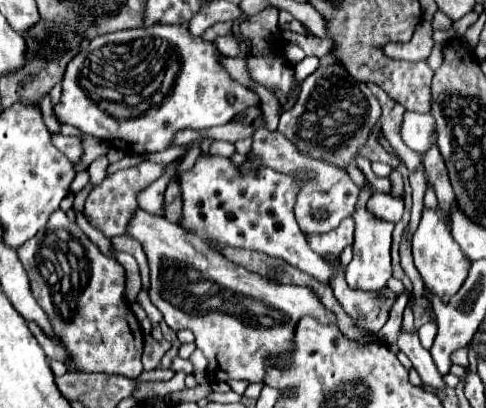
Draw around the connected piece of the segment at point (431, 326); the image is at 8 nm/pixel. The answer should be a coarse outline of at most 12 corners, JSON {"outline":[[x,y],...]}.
{"outline":[[425,323],[417,329],[421,345],[431,349],[437,335],[435,323]]}

